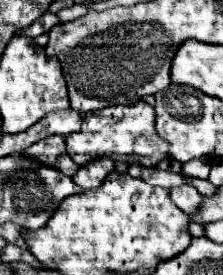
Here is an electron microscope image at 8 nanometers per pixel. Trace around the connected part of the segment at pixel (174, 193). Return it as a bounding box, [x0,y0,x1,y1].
[169,185,201,213]

